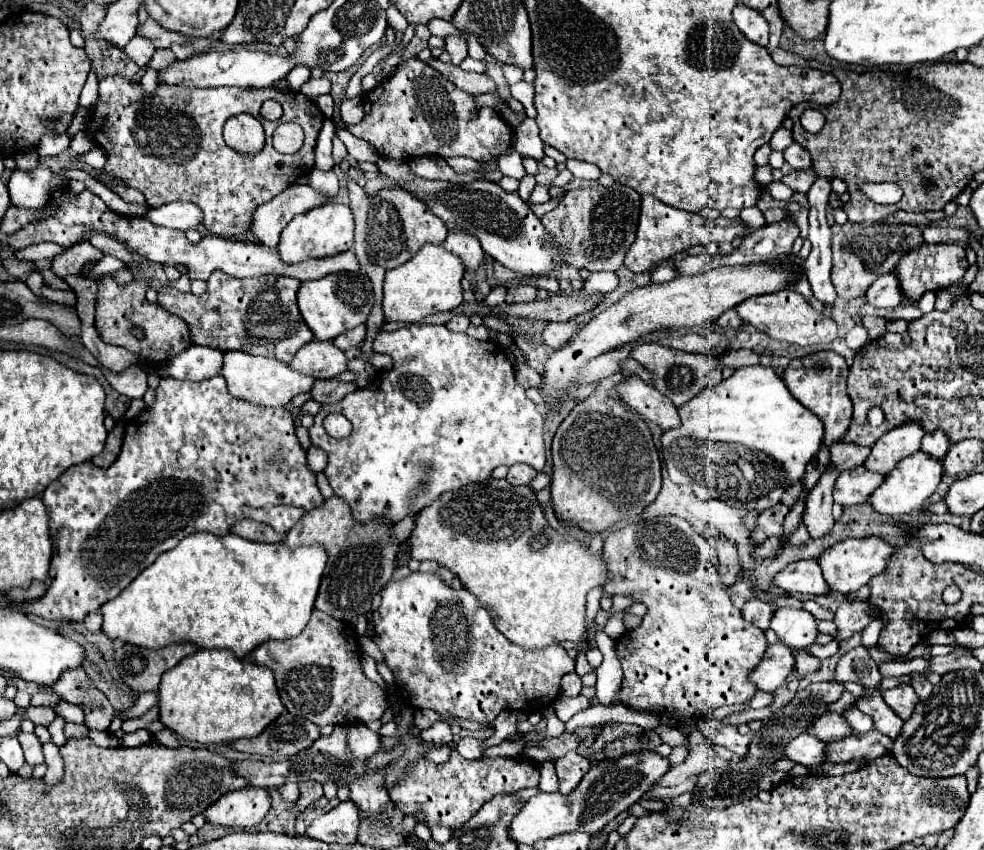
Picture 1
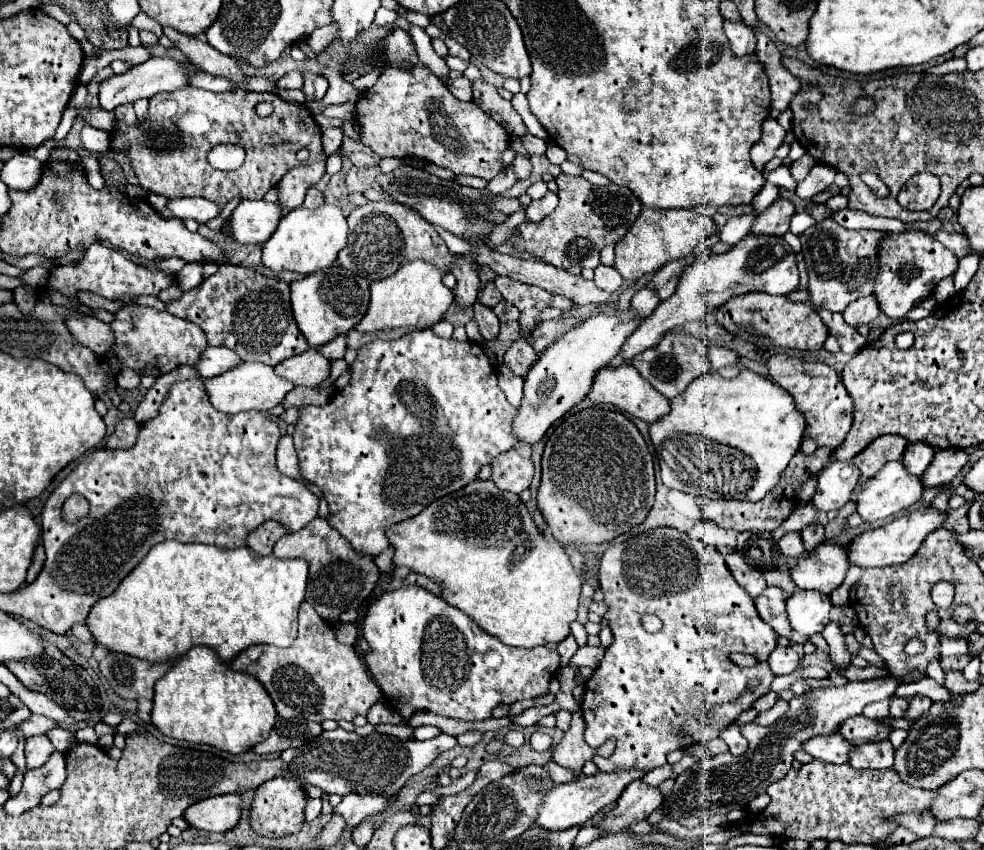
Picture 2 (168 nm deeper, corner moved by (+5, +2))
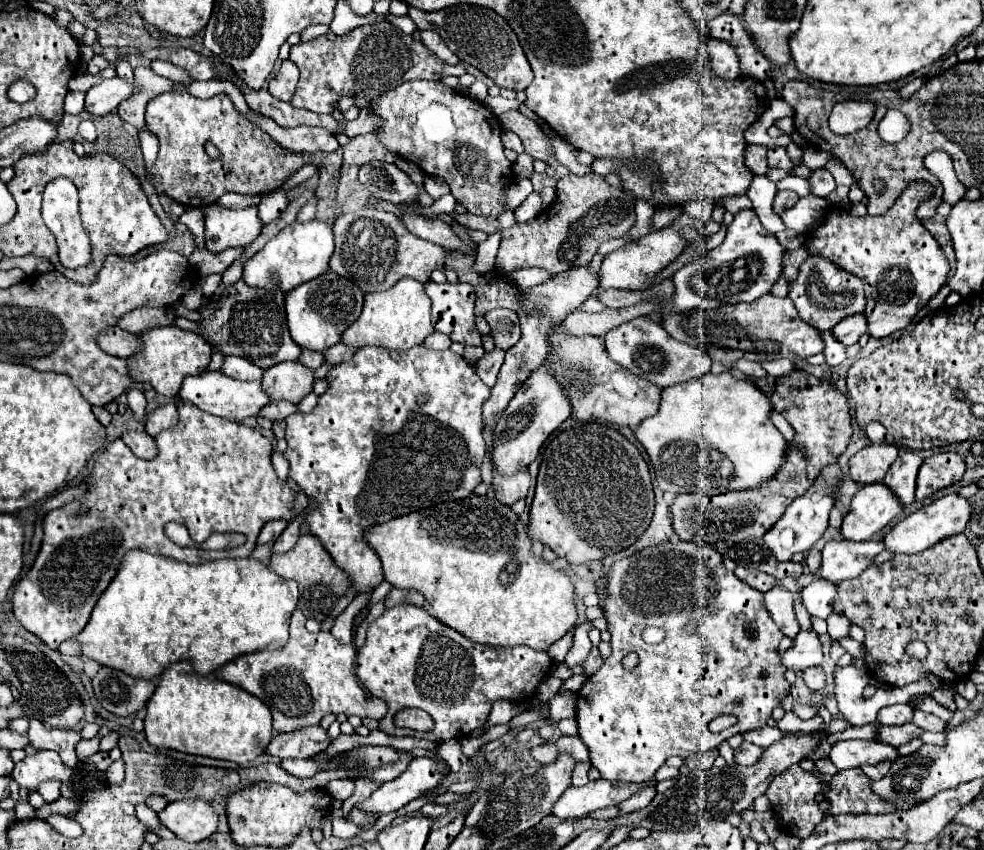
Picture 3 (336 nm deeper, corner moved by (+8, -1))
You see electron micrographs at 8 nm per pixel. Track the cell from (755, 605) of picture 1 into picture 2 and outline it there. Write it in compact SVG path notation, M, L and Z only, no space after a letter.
M767 587L761 597L755 599L759 617L769 623L779 635L791 637L791 625L785 615L785 595L779 587Z

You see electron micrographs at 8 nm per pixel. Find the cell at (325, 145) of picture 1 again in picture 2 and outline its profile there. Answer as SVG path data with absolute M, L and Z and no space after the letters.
M319 157L309 167L297 167L291 169L281 181L279 181L279 203L285 211L291 211L299 205L303 205L303 197L309 187L313 187L323 175L325 175L325 163L327 157Z

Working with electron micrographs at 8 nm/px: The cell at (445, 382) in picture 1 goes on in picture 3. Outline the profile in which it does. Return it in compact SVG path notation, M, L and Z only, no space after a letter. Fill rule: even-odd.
M418 344L414 348L410 348L408 352L388 352L384 348L360 348L352 360L342 362L338 366L334 366L328 374L326 374L326 382L328 382L328 390L318 398L318 404L312 412L304 414L304 412L294 412L292 416L286 418L286 442L288 448L284 452L284 458L290 464L290 478L302 488L302 492L312 498L318 506L314 510L308 510L304 516L304 522L310 526L310 534L314 534L322 546L330 552L332 560L340 566L346 568L346 572L350 572L350 580L354 580L354 588L358 588L358 594L374 590L376 586L380 586L380 582L384 580L382 576L382 566L380 566L380 558L378 554L364 542L362 538L362 530L374 526L374 524L382 524L388 522L396 516L404 516L416 510L422 510L426 506L434 506L440 502L448 502L448 500L462 500L466 496L472 494L472 490L480 484L480 466L482 466L482 458L486 454L486 444L482 438L482 402L488 400L490 396L490 388L478 378L474 366L470 366L462 356L444 350L444 352L434 352L428 350L424 344ZM426 394L428 402L426 404L418 404L418 396Z

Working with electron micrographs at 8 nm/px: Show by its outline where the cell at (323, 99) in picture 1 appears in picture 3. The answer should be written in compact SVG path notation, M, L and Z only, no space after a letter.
M388 22L360 26L344 36L328 32L310 42L300 42L292 46L290 60L300 68L298 88L290 104L294 104L294 108L326 114L334 112L334 104L342 96L356 96L362 92L368 102L374 102L382 92L408 80L442 80L444 76L462 76L466 72L462 64L446 66L420 40L414 40Z

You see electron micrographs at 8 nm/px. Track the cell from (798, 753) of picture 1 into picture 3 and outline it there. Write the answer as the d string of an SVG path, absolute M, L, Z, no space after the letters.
M840 740L830 750L830 762L838 770L856 768L864 764L878 764L884 760L894 762L896 758L898 750L894 746L874 740Z

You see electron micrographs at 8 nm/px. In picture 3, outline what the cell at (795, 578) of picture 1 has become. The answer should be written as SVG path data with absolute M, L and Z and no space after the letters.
M832 540L822 550L822 568L816 576L840 584L842 580L860 576L872 564L872 558L882 550L882 540Z

